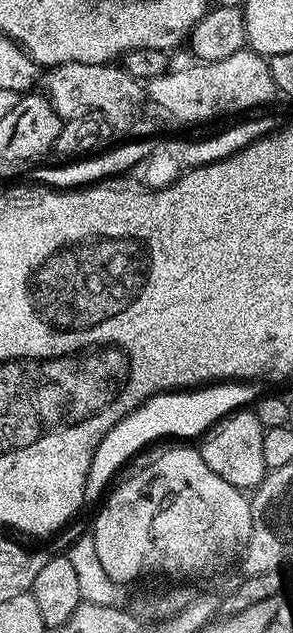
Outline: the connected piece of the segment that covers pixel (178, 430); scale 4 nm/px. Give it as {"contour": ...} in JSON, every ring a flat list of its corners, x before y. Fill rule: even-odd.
{"contour":[[224,380,189,390,166,391,150,398,121,418,96,448,85,481,86,502,97,503,111,485,110,480,117,470,148,444,170,436,176,437,176,440,192,440,190,438,194,436,199,437,227,414,253,405,265,393,266,388,263,386,265,385,258,380]]}

